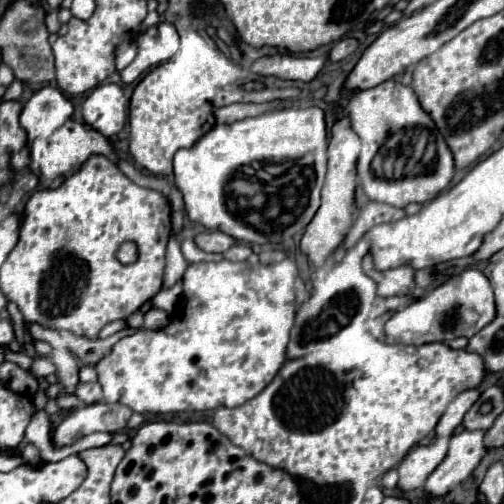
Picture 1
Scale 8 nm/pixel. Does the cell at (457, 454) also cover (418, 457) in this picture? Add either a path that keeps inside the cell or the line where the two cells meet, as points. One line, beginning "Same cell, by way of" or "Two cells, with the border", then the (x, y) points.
Two cells, with the border (423, 487), (429, 474), (445, 458), (451, 436)

